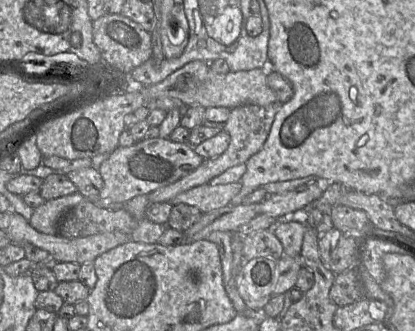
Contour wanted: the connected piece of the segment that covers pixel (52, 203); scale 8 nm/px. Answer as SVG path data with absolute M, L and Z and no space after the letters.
M78 191L74 194L46 200L44 204L33 210L31 226L39 232L48 235L58 234L58 226L63 215L85 200Z

